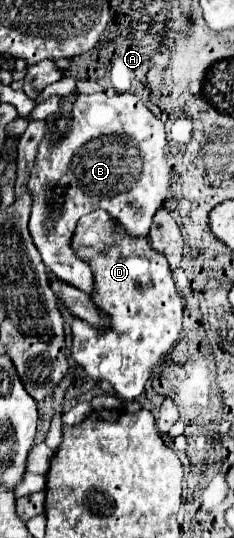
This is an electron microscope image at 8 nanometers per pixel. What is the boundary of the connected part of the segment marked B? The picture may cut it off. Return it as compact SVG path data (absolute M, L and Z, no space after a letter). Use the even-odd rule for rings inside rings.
M79 94L79 100L75 102L75 108L71 112L71 118L75 120L71 136L59 144L59 148L47 148L47 136L51 136L51 124L49 130L39 144L39 154L31 172L29 190L33 194L33 212L29 220L29 230L33 236L35 246L39 248L45 266L59 276L59 280L67 280L67 284L75 284L79 290L89 292L91 290L91 268L83 264L69 248L71 232L77 224L77 220L93 212L97 208L105 208L107 212L115 214L115 220L127 228L131 234L149 234L151 220L155 212L161 208L161 204L167 198L167 174L169 166L165 160L165 124L139 100L135 94Z

